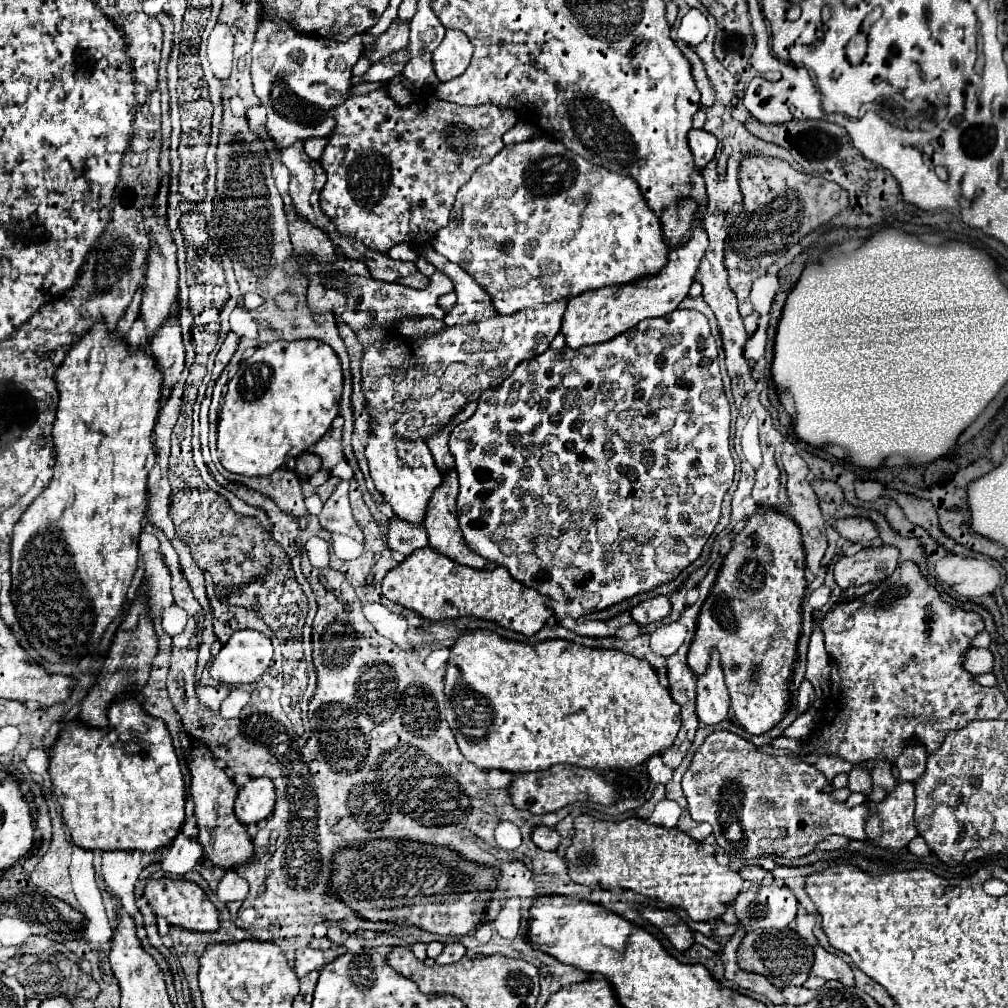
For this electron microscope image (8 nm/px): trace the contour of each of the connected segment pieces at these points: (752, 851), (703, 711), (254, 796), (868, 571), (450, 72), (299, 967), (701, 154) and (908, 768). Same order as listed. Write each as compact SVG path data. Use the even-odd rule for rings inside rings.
M726 730L710 734L700 746L684 774L682 790L692 820L708 822L714 828L718 846L744 860L766 854L800 858L814 852L816 844L832 834L850 840L866 838L866 804L848 808L844 802L836 802L830 796L832 786L828 784L828 778L814 764L804 762L798 756L764 754L748 740ZM732 822L742 826L740 842L724 838L724 830Z
M712 654L712 662L706 674L698 676L698 698L696 698L696 712L702 724L714 726L728 718L730 714L730 694L724 684L724 674L718 664L718 654Z
M252 778L240 788L236 798L236 818L242 824L256 824L270 816L276 802L274 784L270 778Z
M878 546L860 550L854 556L842 556L834 568L836 584L846 590L868 582L886 580L898 566L898 548Z
M446 30L442 44L432 54L432 66L438 78L460 76L472 58L472 46L460 30Z
M306 946L306 948L300 948L296 952L296 966L294 966L294 970L296 970L298 978L306 976L312 970L320 970L320 968L324 968L324 954L322 954L322 950L314 950L314 948Z
M690 130L688 144L690 144L690 150L694 154L694 164L698 166L698 170L704 170L706 164L714 158L716 138L706 130Z
M914 742L914 746L906 746L902 754L898 756L898 782L914 782L918 780L926 770L926 748L920 742Z

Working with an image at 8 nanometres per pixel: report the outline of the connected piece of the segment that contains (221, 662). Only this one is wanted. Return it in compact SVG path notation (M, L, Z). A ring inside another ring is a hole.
M238 630L216 654L210 674L220 684L240 686L256 682L270 666L272 642L256 630Z

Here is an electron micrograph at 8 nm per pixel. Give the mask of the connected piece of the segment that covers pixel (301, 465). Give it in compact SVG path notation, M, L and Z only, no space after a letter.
M302 454L302 456L298 456L296 458L296 474L298 476L312 476L314 472L318 472L320 470L320 458L316 456L316 454Z

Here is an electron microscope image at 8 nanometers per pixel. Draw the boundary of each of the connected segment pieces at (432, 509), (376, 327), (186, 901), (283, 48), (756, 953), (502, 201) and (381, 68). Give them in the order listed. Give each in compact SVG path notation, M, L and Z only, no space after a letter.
M450 470L450 472L446 472L442 486L434 492L434 496L430 500L430 506L428 506L428 512L426 512L424 528L428 532L428 546L432 550L436 550L438 554L444 554L444 556L448 556L450 560L454 560L458 564L464 564L464 566L482 570L482 568L488 566L488 562L482 556L474 554L474 550L470 550L470 546L466 542L462 542L462 534L458 534L456 496L458 496L458 474L456 474L456 470Z
M439 270L431 276L430 284L424 290L412 290L402 284L380 282L374 278L360 278L360 276L346 276L344 282L346 284L342 288L348 294L348 304L342 318L358 334L364 348L372 346L376 340L386 338L388 332L396 328L396 322L400 322L404 316L432 316L442 320L446 312L438 308L438 296L454 291L450 278Z
M172 878L150 880L146 884L144 896L148 898L148 904L152 906L152 910L156 912L156 916L166 918L168 924L172 924L172 926L190 928L190 930L196 930L196 932L214 932L220 926L216 906L208 900L208 896L204 894L204 890L196 882L190 882L190 880L172 880Z
M266 16L260 20L252 48L252 86L254 94L260 98L260 104L266 108L268 138L274 142L278 150L292 146L298 140L302 142L306 142L308 138L328 140L330 134L334 134L336 118L332 110L350 98L352 66L360 60L360 56L362 56L362 36L358 34L344 44L330 42L330 46L326 46L326 42L322 42L320 38L298 34L288 26L280 28L276 22L268 20Z
M784 928L784 930L752 930L746 934L746 938L742 940L742 944L738 948L738 966L746 972L762 974L780 990L786 986L802 986L808 980L812 964L814 964L812 944L790 928Z
M548 136L504 146L502 152L498 152L488 164L480 166L472 174L470 182L466 182L458 190L456 204L452 208L452 220L446 228L438 230L438 234L432 238L432 246L436 248L438 254L446 256L448 260L452 260L460 268L464 268L492 296L492 304L494 304L498 314L512 314L512 312L518 312L522 308L532 308L534 304L550 304L550 302L556 302L560 298L580 296L588 290L598 290L604 286L632 284L644 276L654 276L656 272L660 272L666 266L666 252L668 252L668 244L664 244L660 220L648 208L648 204L642 198L642 192L638 190L638 184L634 182L634 178L630 178L626 174L614 174L602 166L590 164L588 160L580 158L578 154L566 150L566 146L562 142L548 138Z
M402 50L400 54L390 54L390 58L382 58L382 62L372 64L372 68L366 72L366 82L380 82L380 80L392 80L408 62L408 50Z

